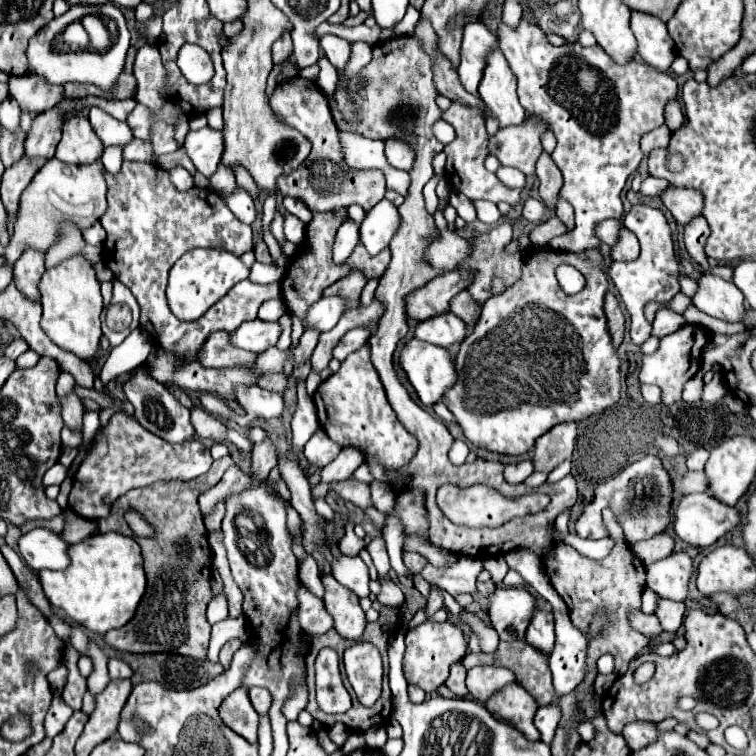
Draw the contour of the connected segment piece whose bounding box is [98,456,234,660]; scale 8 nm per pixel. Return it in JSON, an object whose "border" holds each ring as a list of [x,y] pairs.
{"border":[[[224,456],[212,464],[208,474],[180,482],[156,482],[148,488],[134,488],[120,496],[110,510],[108,518],[98,520],[100,532],[120,532],[132,536],[132,530],[124,522],[124,512],[136,508],[156,528],[154,538],[136,538],[144,556],[144,570],[148,578],[146,594],[138,606],[136,616],[122,628],[106,634],[106,644],[122,652],[174,652],[196,660],[206,658],[210,624],[206,620],[206,604],[212,598],[212,550],[208,544],[208,532],[198,508],[198,496],[216,486],[222,474],[234,464],[232,456]]]}

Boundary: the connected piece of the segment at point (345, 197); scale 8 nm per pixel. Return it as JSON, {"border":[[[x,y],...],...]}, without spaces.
{"border":[[[300,76],[284,80],[274,88],[270,104],[282,122],[300,130],[312,142],[312,152],[306,162],[294,172],[278,178],[278,190],[282,192],[282,196],[300,198],[312,212],[334,211],[350,204],[372,208],[378,200],[384,198],[386,184],[382,170],[354,170],[344,162],[338,128],[332,120],[330,106],[316,82]]]}

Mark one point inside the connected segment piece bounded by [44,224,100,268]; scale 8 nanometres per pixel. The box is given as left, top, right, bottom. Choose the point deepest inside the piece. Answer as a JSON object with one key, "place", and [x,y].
{"place":[71,243]}

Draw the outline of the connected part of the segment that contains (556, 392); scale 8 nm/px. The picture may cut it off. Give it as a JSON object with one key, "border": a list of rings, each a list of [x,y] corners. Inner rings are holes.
{"border":[[[592,248],[582,254],[532,252],[522,266],[522,278],[510,292],[486,300],[480,322],[474,332],[464,338],[456,356],[458,382],[444,394],[442,402],[456,416],[456,422],[464,430],[464,436],[478,448],[486,448],[500,454],[520,456],[528,452],[536,438],[546,434],[552,426],[562,422],[584,420],[592,414],[600,414],[620,398],[620,358],[612,346],[606,318],[604,318],[604,294],[608,288],[608,276],[604,272],[600,250]],[[560,264],[570,264],[586,276],[586,286],[578,294],[564,294],[558,286],[554,270]],[[604,382],[608,392],[602,394],[598,384]]]}

